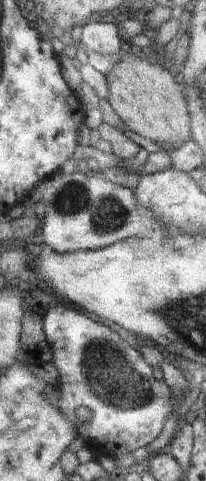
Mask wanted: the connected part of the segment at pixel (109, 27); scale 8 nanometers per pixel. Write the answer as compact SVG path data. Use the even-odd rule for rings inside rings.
M94 22L84 25L81 43L103 54L122 54L126 50L120 30L114 23Z

